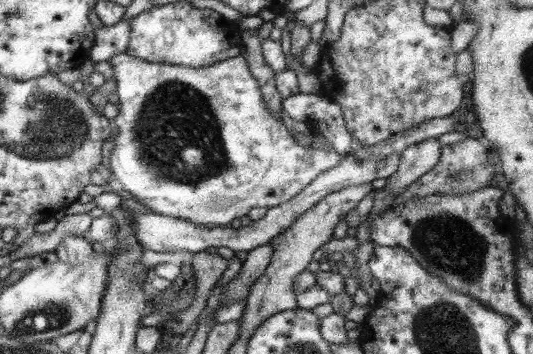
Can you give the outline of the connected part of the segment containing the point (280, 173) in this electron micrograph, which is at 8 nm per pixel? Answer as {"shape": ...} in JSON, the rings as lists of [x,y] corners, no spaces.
{"shape":[[[122,52],[112,55],[108,62],[112,66],[112,75],[116,79],[116,95],[119,97],[117,103],[118,115],[114,117],[113,126],[118,129],[114,136],[114,146],[110,150],[110,160],[108,167],[113,173],[113,181],[136,197],[142,205],[146,205],[150,211],[175,218],[182,218],[184,221],[192,222],[204,228],[218,228],[231,225],[236,217],[248,215],[250,209],[254,207],[278,207],[285,201],[292,199],[300,193],[313,179],[320,173],[326,172],[332,166],[342,160],[342,155],[332,147],[328,139],[314,139],[313,143],[306,147],[299,145],[292,133],[285,127],[282,119],[272,116],[268,105],[258,87],[258,83],[253,73],[250,73],[250,65],[246,63],[244,53],[236,57],[216,62],[214,65],[198,68],[184,68],[174,64],[152,63],[139,57],[134,57],[129,53]]]}

